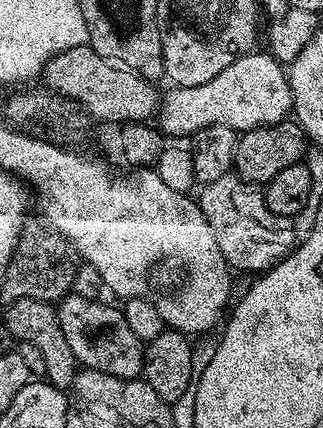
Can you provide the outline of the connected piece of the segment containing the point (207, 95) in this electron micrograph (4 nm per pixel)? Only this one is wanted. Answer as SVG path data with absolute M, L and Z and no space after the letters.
M259 49L252 50L251 54L243 55L233 65L221 69L213 81L205 81L205 85L192 87L172 86L171 92L162 96L157 112L157 126L164 136L187 135L194 136L195 132L205 129L209 125L225 125L236 133L252 131L258 127L268 127L274 123L284 122L292 114L291 86L287 80L284 64L280 63L270 53L262 55Z

